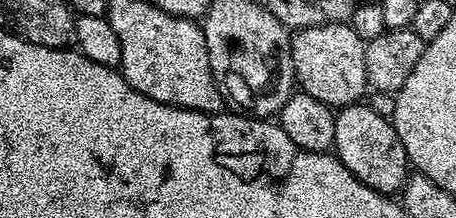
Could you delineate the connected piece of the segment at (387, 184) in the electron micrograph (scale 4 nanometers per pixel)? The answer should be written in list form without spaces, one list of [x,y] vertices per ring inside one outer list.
[[[367,103],[345,105],[336,112],[333,153],[357,179],[361,179],[361,183],[373,187],[378,193],[398,194],[407,182],[409,162],[394,124],[377,115]]]

